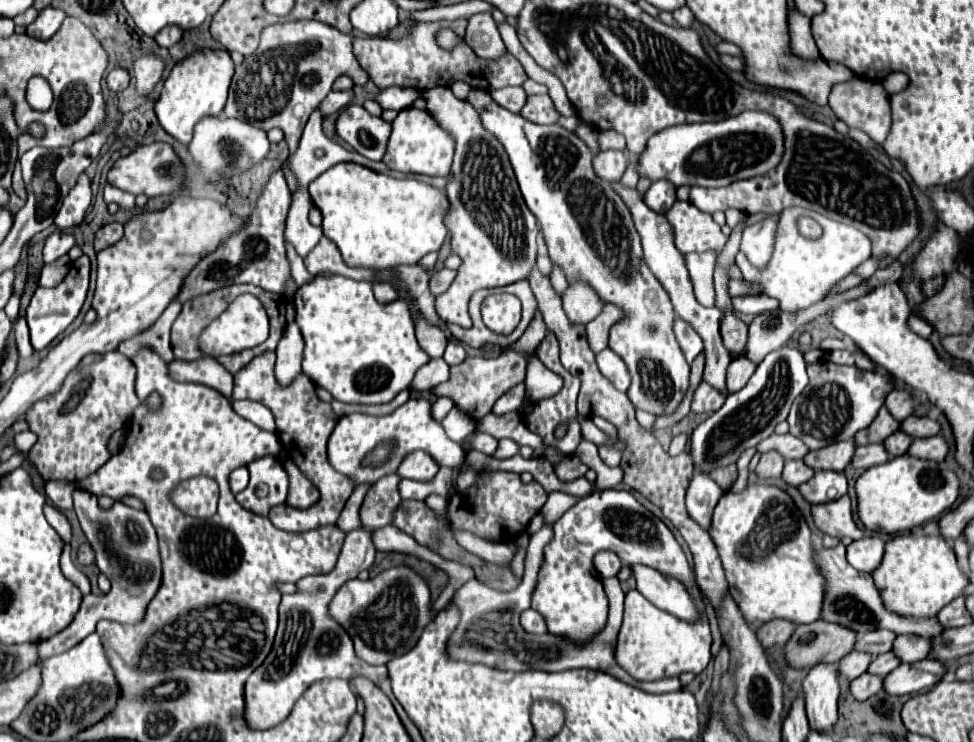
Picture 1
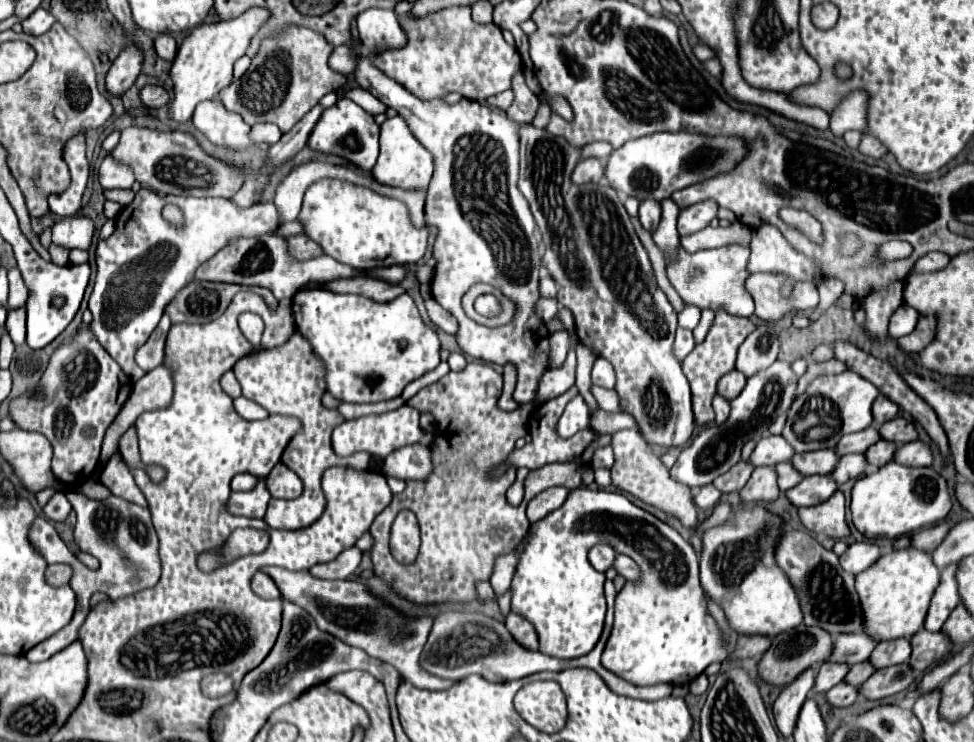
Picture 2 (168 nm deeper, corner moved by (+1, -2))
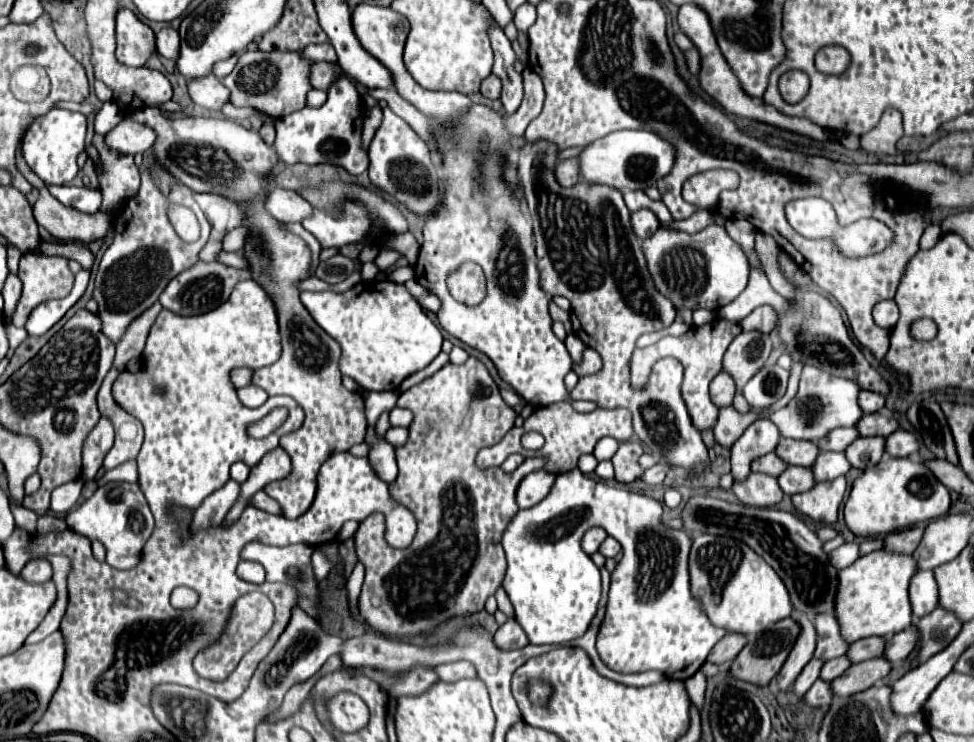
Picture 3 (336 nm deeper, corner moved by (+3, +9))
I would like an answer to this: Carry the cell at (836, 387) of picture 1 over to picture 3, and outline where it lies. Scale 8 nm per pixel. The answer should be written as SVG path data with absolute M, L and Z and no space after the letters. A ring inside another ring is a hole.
M806 365L800 375L800 389L796 397L784 409L772 413L770 419L780 429L782 437L818 441L836 427L856 425L856 421L864 415L858 405L858 393L860 393L860 387L854 381L834 377L830 373L824 373L816 367Z

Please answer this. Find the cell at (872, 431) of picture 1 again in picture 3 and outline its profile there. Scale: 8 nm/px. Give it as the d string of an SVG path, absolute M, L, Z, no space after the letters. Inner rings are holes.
M834 429L828 433L828 437L822 437L816 445L820 451L844 451L854 439L858 437L858 431L852 429Z

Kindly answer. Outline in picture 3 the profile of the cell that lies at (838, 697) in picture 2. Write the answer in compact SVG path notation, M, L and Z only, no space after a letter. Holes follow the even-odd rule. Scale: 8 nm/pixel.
M818 679L814 681L814 685L806 691L804 695L804 703L808 707L822 707L822 705L830 705L832 701L832 691L830 691L830 683Z

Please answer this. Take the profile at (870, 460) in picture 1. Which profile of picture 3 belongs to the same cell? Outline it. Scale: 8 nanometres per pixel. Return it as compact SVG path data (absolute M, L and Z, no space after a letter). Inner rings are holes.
M826 451L826 453L820 453L816 463L810 467L814 477L816 477L816 483L820 481L832 481L840 475L846 475L850 471L850 463L848 459L844 457L844 453L832 453L832 451Z

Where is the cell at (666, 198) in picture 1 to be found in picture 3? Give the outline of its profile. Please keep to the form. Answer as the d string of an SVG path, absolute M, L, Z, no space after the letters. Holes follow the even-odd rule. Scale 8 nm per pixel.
M640 209L640 211L632 213L630 223L632 223L632 229L634 229L636 237L640 237L640 239L650 237L650 235L660 227L660 221L658 221L656 215L654 215L652 211L648 211L648 209Z

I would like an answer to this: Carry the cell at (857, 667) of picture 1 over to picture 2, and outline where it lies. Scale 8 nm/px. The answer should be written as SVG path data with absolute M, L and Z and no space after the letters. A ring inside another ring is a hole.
M838 662L822 664L816 678L816 692L828 692L836 684L840 684L846 678L848 670L850 670L848 664L838 664Z

